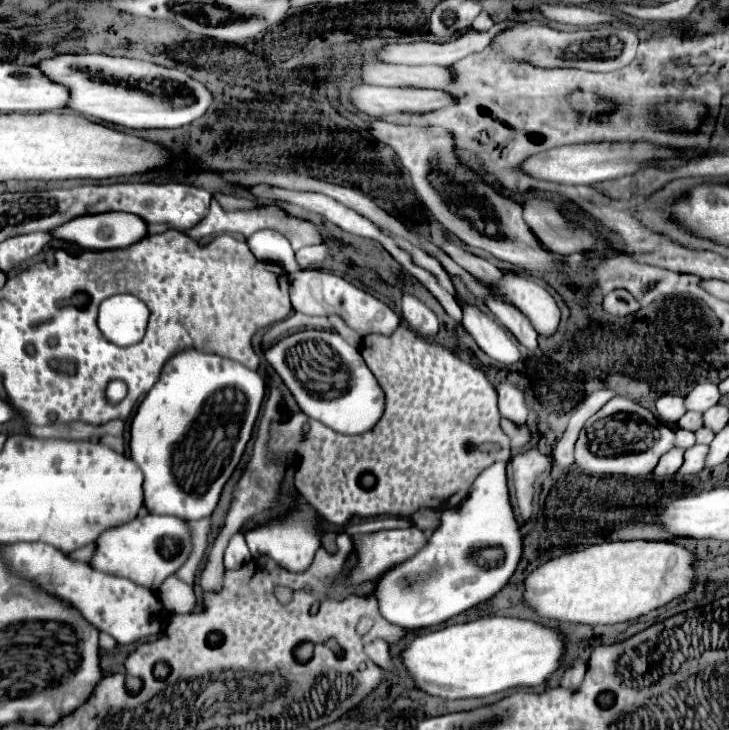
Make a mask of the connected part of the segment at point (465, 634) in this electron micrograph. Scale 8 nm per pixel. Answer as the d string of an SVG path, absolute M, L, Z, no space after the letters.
M486 617L418 635L400 659L416 689L442 699L464 699L540 685L558 669L562 653L562 637L548 627L510 617Z

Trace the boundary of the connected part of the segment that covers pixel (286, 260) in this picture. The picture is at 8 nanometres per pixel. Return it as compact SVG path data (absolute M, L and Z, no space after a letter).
M272 229L256 231L248 239L248 247L258 261L276 263L276 265L284 267L288 273L298 269L298 265L294 261L294 251L292 251L288 239L284 235L280 235L278 231L272 231Z

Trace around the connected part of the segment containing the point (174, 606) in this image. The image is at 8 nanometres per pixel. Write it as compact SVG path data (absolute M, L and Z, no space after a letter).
M175 574L162 583L157 593L165 609L170 613L189 613L196 605L193 586L184 583Z

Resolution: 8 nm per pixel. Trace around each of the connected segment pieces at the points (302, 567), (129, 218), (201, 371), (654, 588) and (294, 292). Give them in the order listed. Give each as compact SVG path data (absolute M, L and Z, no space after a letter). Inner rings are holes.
M300 499L300 505L294 513L290 513L286 519L282 521L274 521L270 525L262 525L258 528L249 530L246 533L247 545L252 557L260 555L268 555L272 557L280 567L292 571L292 573L302 573L312 565L314 553L318 551L320 545L320 535L316 531L316 521L314 521L316 513L314 509Z
M130 213L82 215L50 231L56 239L78 243L86 249L122 249L140 241L148 231L146 223Z
M196 349L180 351L168 359L158 383L138 405L130 423L130 457L144 473L144 503L150 513L198 521L216 509L220 491L250 441L262 397L262 377L240 363L220 359L218 355L206 355Z
M612 541L540 563L524 577L522 601L544 619L608 625L632 621L692 587L694 553L668 541Z
M320 269L296 271L290 277L290 301L294 311L300 311L304 315L340 315L344 323L362 337L370 333L392 335L392 331L396 331L396 327L400 325L400 317L388 305L384 305L370 293L354 287L346 279Z

